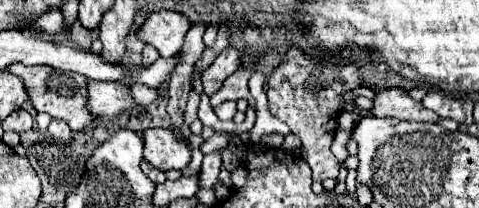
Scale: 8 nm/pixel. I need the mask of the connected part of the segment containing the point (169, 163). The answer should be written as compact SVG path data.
M147 129L143 133L143 159L159 169L159 171L169 171L169 169L185 169L191 159L191 151L183 139L175 139L169 129Z

